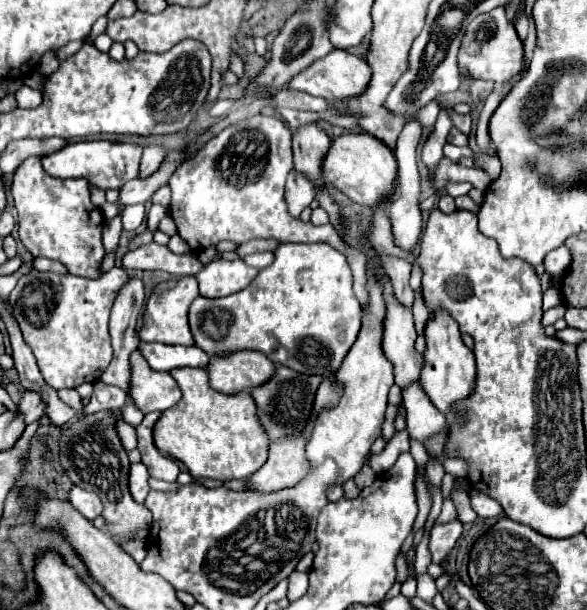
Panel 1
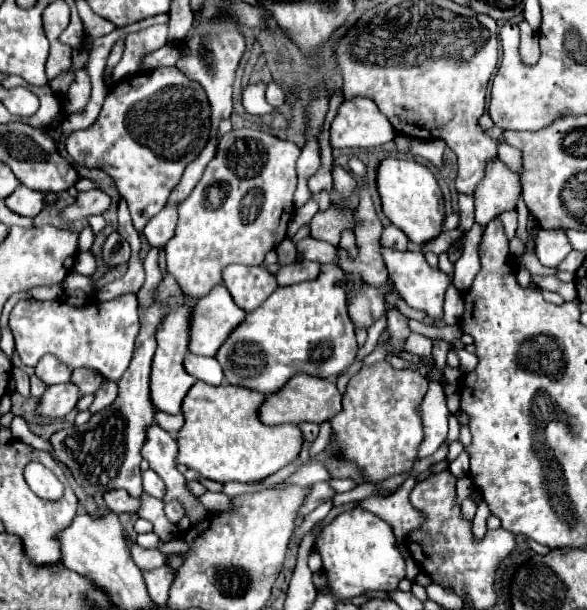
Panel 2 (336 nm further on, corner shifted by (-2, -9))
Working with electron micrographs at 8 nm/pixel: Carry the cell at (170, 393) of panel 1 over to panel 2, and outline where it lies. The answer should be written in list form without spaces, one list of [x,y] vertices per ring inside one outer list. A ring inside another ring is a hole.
[[[185,301],[185,305],[181,305],[177,311],[167,311],[163,323],[157,327],[157,351],[153,357],[153,365],[151,365],[151,403],[157,411],[169,413],[169,415],[177,415],[181,413],[181,401],[187,395],[187,391],[193,387],[193,383],[197,379],[193,379],[191,375],[185,373],[183,369],[183,359],[189,353],[187,351],[187,343],[189,343],[189,315],[191,315],[191,301]]]

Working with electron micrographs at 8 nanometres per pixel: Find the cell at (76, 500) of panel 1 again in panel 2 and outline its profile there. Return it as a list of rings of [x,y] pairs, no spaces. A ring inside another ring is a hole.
[[[117,489],[117,491],[107,491],[103,495],[105,507],[113,513],[137,513],[139,511],[139,501],[129,497],[127,491]]]

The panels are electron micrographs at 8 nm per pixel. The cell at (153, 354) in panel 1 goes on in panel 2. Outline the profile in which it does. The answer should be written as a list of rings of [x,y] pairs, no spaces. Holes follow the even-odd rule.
[[[189,353],[183,361],[183,367],[189,375],[209,385],[221,385],[223,381],[223,371],[221,371],[221,365],[215,361],[215,357],[199,357]]]

